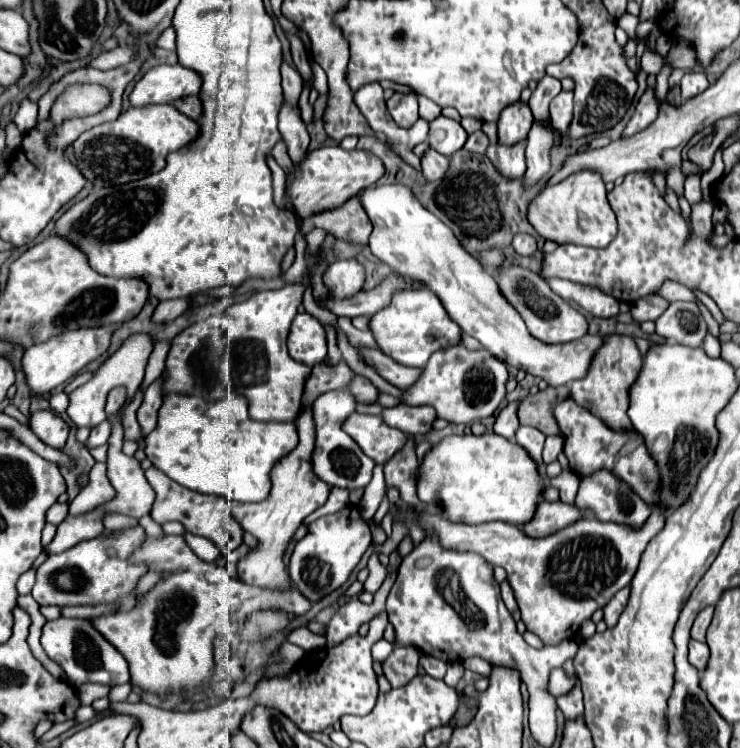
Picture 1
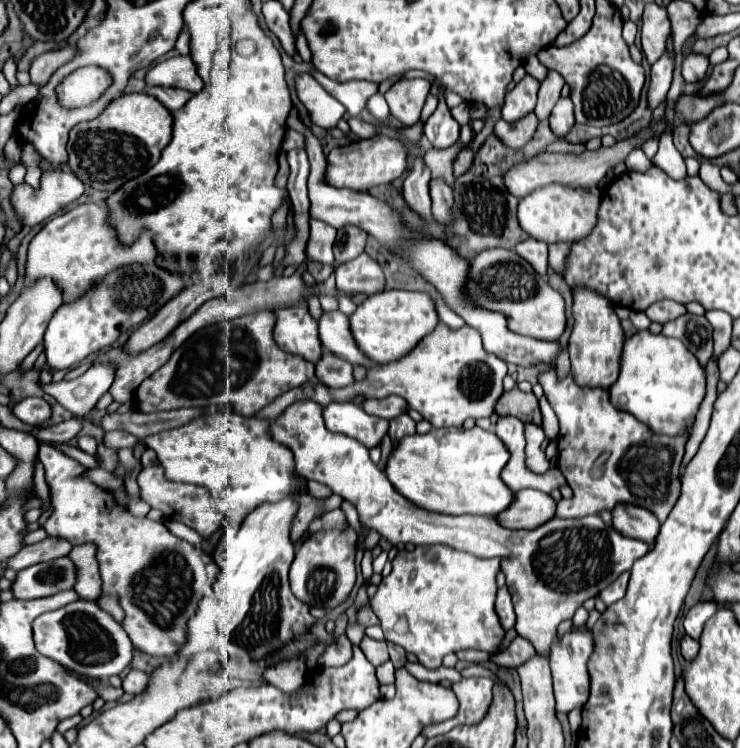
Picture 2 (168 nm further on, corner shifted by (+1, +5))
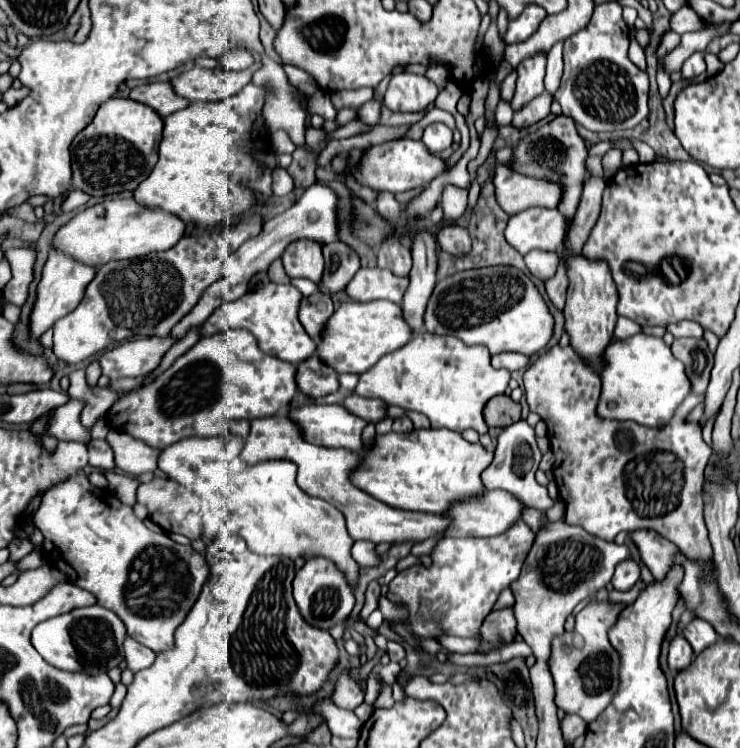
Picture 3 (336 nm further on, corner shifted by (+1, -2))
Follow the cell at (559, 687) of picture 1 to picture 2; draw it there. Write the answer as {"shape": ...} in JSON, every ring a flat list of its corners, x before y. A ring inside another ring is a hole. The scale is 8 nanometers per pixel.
{"shape":[[581,625,563,637,557,637,551,647,551,673,553,673,553,691,555,691,555,703,559,713,569,713,573,709,581,709,589,699,589,671,587,661,593,653,593,633]]}

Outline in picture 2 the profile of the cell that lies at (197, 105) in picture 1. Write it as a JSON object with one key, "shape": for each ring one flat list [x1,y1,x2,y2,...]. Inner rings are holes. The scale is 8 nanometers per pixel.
{"shape":[[147,85,145,87,145,93,153,95,155,99,159,99,169,111,181,109,191,99,191,93,189,91,173,89,173,87,151,87,151,85]]}

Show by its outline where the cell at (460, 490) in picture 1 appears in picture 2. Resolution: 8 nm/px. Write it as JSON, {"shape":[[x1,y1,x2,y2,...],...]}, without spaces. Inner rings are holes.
{"shape":[[481,427,463,429,431,429,425,435,403,437,385,467,389,483,411,503,427,511,447,515,497,515,511,505,513,493,499,479,499,471,507,465,509,453,501,439]]}

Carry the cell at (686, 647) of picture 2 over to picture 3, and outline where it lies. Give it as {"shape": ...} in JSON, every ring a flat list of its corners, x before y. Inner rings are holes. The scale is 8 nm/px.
{"shape":[[675,636,671,642,671,648,669,648,669,666,673,670,683,670,689,666,693,656,695,654,691,650,691,644,685,642,683,636]]}

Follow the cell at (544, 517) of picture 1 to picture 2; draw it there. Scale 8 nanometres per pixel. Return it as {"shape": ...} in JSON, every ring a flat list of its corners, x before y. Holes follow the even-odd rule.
{"shape":[[525,489,515,491,513,503,493,519,507,529,535,529,555,515,555,507,557,503,551,495,535,489]]}

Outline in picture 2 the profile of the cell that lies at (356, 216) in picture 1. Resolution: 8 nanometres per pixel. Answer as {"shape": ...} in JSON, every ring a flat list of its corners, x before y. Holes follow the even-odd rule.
{"shape":[[345,227,343,231,337,231,337,239,333,245,333,253,335,253,335,263,347,263,351,259,355,259,357,255,363,253,365,249,365,231,359,231,357,227]]}

